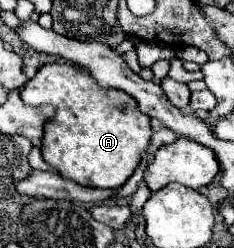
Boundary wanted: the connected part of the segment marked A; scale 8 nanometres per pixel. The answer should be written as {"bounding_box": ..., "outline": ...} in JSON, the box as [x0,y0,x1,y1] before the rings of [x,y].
{"bounding_box":[20,63,150,189],"outline":[[[52,63],[44,65],[20,91],[22,101],[26,105],[52,105],[54,117],[44,125],[42,137],[42,157],[66,179],[72,179],[80,185],[90,185],[98,189],[118,189],[122,187],[134,169],[140,165],[144,153],[150,145],[150,117],[138,109],[136,99],[118,89],[100,87],[92,75],[88,75],[82,67],[72,63]]]}

